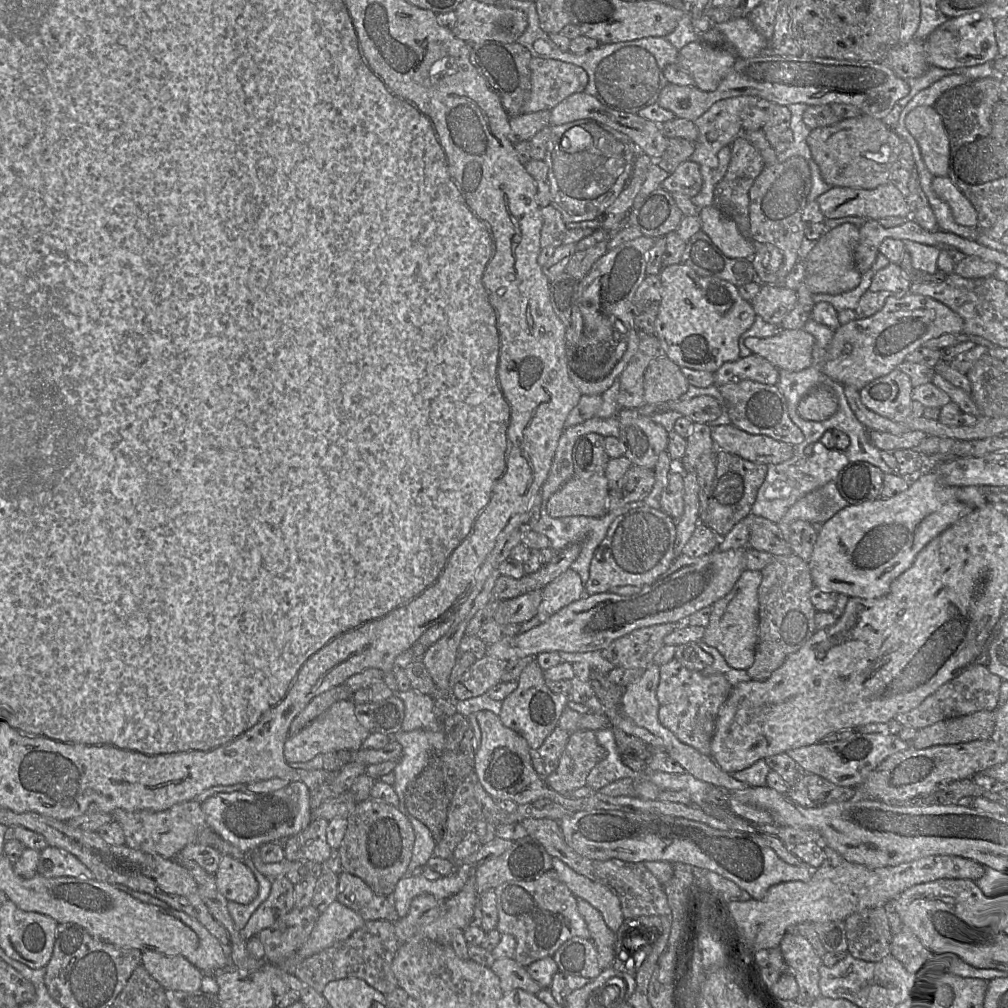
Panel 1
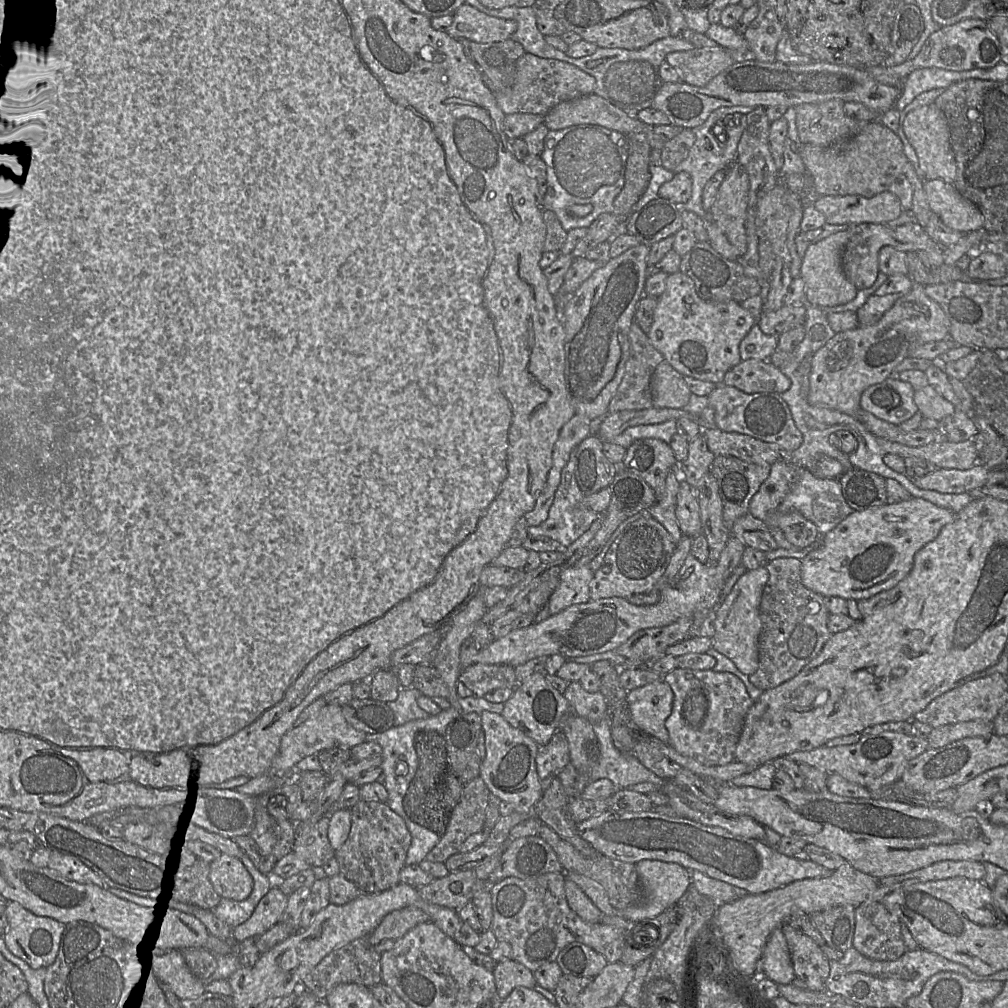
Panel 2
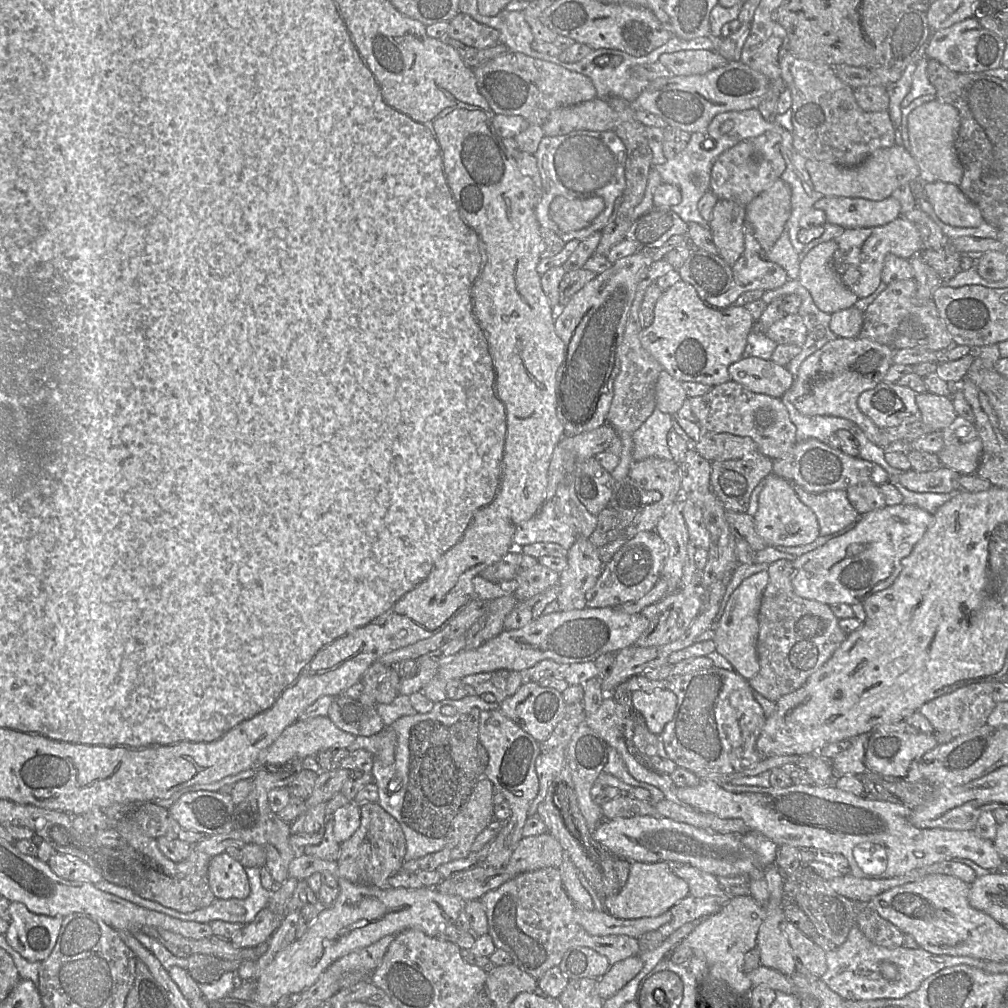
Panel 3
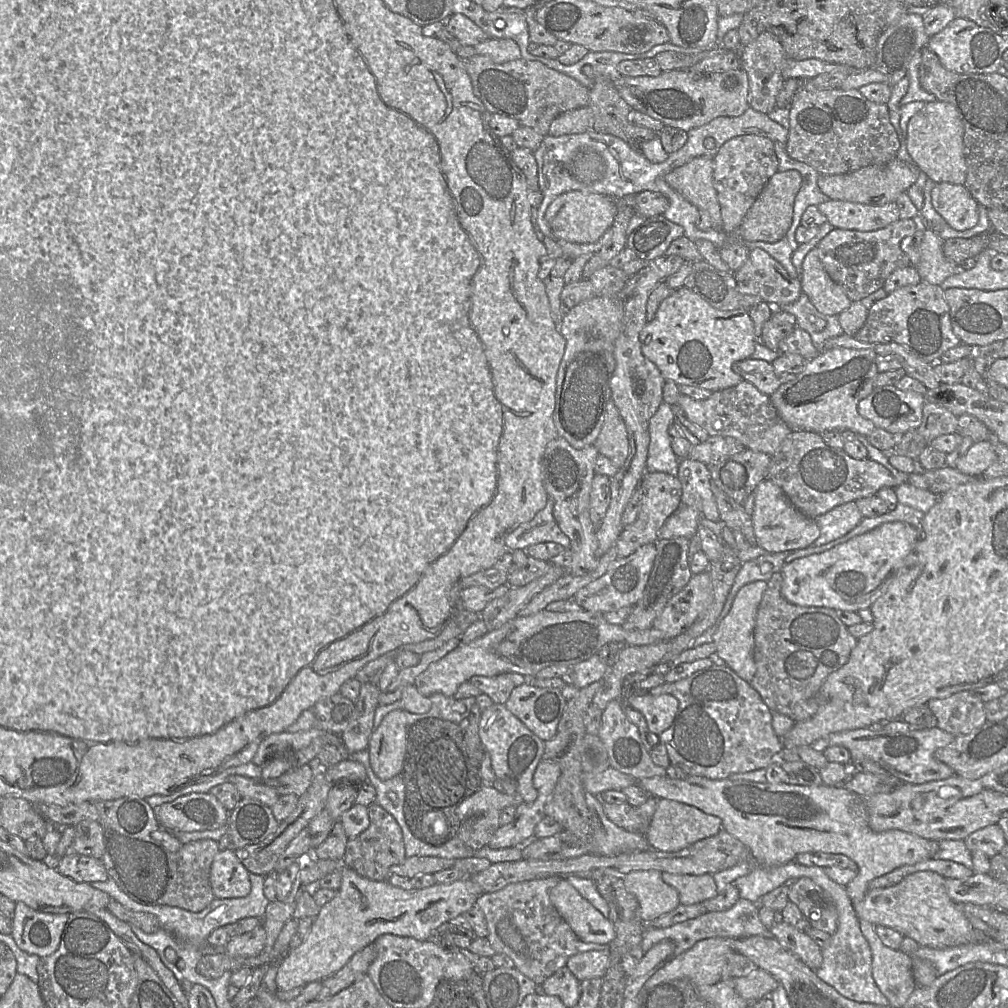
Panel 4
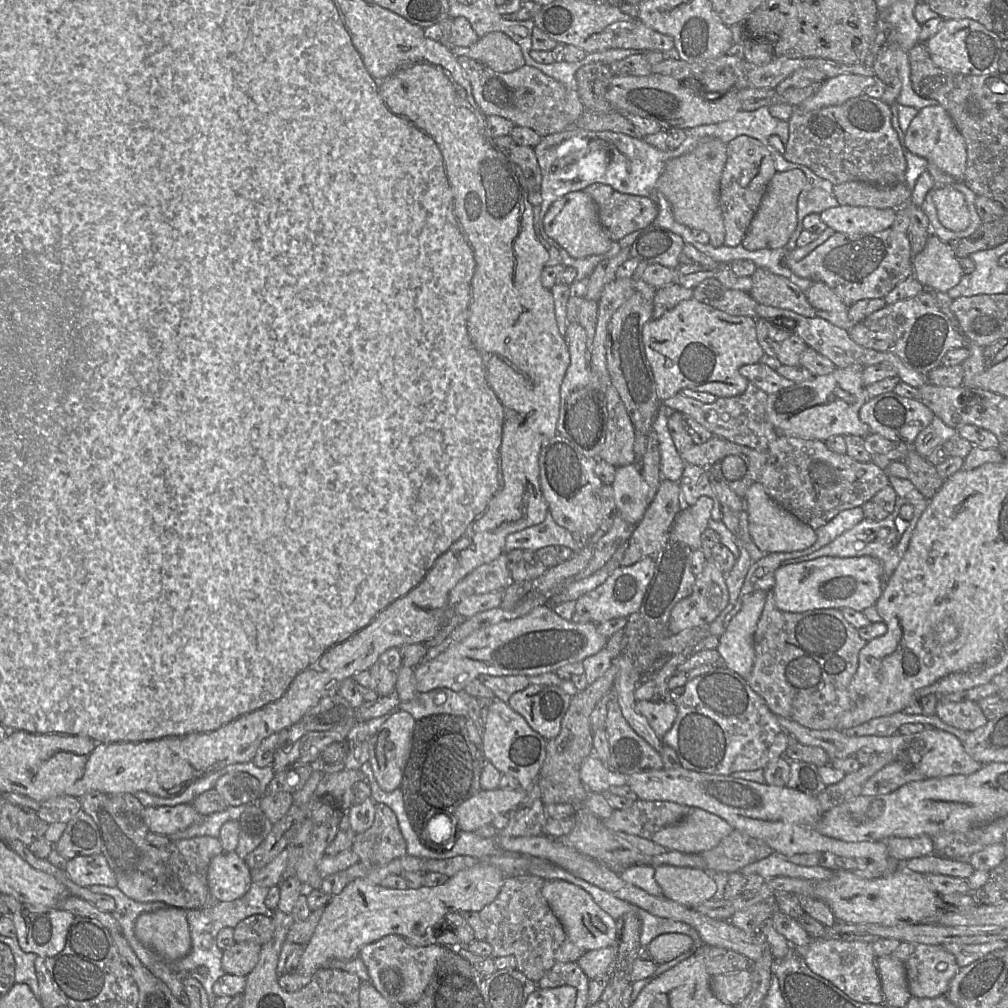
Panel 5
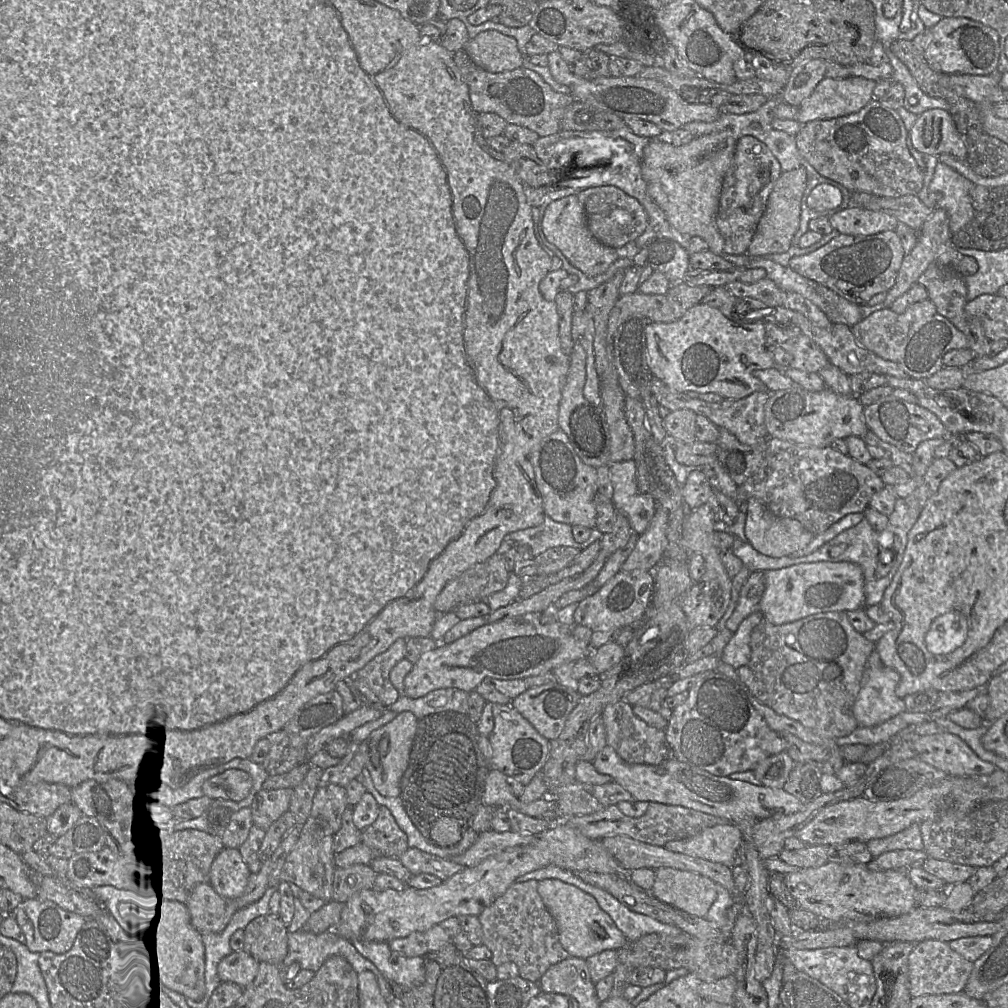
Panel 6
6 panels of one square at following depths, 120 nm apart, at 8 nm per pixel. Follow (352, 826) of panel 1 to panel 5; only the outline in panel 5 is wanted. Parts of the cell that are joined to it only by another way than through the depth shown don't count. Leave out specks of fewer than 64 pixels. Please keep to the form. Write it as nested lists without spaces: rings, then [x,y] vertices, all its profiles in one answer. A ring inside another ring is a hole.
[[[377,803],[373,824],[368,830],[356,834],[351,849],[368,869],[380,868],[406,856],[406,840],[395,813],[387,805]]]

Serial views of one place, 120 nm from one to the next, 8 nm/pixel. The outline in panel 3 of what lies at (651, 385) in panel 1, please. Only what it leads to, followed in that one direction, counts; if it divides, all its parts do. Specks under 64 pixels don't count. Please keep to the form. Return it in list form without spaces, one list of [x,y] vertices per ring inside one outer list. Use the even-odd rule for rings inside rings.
[[[663,369],[655,386],[655,407],[663,413],[673,415],[679,411],[686,398],[688,396],[682,386],[682,382]]]

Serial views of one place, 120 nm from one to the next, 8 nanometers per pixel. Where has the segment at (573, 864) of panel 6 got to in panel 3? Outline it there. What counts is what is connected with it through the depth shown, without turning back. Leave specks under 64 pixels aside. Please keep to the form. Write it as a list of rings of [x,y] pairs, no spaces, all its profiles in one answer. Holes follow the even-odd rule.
[[[296,853],[288,868],[288,876],[298,881],[322,872],[329,872],[337,878],[339,895],[332,906],[320,912],[300,939],[281,950],[262,971],[253,994],[253,1001],[262,1006],[275,1006],[285,995],[300,994],[312,986],[335,960],[369,946],[383,936],[399,934],[407,929],[418,929],[428,936],[437,936],[448,925],[455,923],[466,903],[457,895],[440,893],[436,887],[408,889],[356,885],[340,876],[337,861],[300,853]]]

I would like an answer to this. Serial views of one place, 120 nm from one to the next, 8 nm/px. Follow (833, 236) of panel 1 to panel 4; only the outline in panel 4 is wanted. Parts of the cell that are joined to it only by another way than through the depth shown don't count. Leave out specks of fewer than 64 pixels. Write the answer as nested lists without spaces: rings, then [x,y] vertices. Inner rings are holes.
[[[818,247],[810,250],[805,256],[799,279],[802,292],[820,313],[838,316],[850,307],[852,301],[824,269],[818,255]]]

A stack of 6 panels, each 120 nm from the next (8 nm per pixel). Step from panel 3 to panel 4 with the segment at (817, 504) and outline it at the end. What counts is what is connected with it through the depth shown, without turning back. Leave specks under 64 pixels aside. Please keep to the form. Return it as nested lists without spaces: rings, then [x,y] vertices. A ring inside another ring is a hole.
[[[848,502],[815,518],[820,535],[811,546],[827,544],[840,538],[855,528],[862,520],[863,515],[856,502]]]

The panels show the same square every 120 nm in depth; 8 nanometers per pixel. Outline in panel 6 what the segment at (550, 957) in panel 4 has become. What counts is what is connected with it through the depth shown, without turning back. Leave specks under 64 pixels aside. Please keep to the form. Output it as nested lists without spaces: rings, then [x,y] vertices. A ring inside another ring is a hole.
[[[514,882],[478,916],[483,931],[483,945],[491,951],[493,964],[498,967],[513,962],[518,966],[521,978],[535,983],[551,966],[570,957],[560,943],[554,918],[538,894],[538,882]]]

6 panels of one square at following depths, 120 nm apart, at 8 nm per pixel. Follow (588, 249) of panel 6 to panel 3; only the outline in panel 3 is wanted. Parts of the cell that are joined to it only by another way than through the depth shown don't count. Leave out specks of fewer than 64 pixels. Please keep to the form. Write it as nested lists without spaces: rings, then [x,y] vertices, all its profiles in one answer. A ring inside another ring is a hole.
[[[556,197],[550,204],[550,218],[562,232],[573,232],[588,227],[604,210],[603,198],[573,199]]]

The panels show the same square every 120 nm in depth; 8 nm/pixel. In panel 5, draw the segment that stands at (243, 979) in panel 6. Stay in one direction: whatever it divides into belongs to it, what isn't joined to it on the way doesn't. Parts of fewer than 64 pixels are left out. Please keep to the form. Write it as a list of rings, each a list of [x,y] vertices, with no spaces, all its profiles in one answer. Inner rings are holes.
[[[243,941],[223,950],[222,968],[226,974],[246,977],[257,965],[261,945]]]

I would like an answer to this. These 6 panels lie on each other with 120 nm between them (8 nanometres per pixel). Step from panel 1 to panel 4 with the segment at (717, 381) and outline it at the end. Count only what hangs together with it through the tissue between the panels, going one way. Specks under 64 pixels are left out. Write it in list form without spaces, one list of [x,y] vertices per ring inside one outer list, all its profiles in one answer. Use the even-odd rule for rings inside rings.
[[[748,358],[733,363],[732,370],[765,395],[772,395],[782,384],[795,379],[795,374],[777,374],[765,360]]]

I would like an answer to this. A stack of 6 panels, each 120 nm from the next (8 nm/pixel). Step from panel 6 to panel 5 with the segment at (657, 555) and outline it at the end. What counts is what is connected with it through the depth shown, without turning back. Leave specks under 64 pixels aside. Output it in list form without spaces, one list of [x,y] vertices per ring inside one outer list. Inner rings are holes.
[[[662,479],[659,488],[655,494],[655,497],[648,505],[643,518],[641,521],[633,527],[632,534],[628,540],[628,549],[626,550],[623,559],[621,560],[621,566],[630,566],[639,560],[655,555],[668,541],[669,541],[669,532],[673,525],[673,522],[678,515],[678,513],[684,508],[689,507],[685,506],[683,503],[681,488],[678,482],[673,482],[667,479]]]

